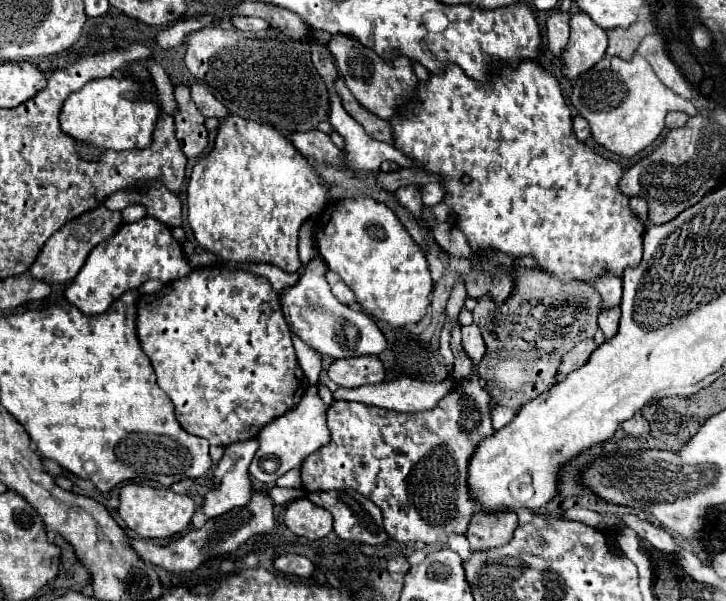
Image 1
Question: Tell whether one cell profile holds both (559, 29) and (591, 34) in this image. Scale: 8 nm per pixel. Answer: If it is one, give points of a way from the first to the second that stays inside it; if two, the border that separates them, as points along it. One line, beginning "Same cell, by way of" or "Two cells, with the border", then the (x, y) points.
Two cells, with the border (561, 60), (562, 56), (564, 56), (564, 50), (566, 49), (567, 43), (569, 43), (570, 16)

